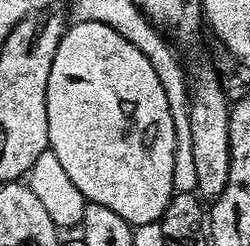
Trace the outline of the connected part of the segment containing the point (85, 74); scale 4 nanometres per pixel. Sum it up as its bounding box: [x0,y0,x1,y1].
[46,20,176,226]

